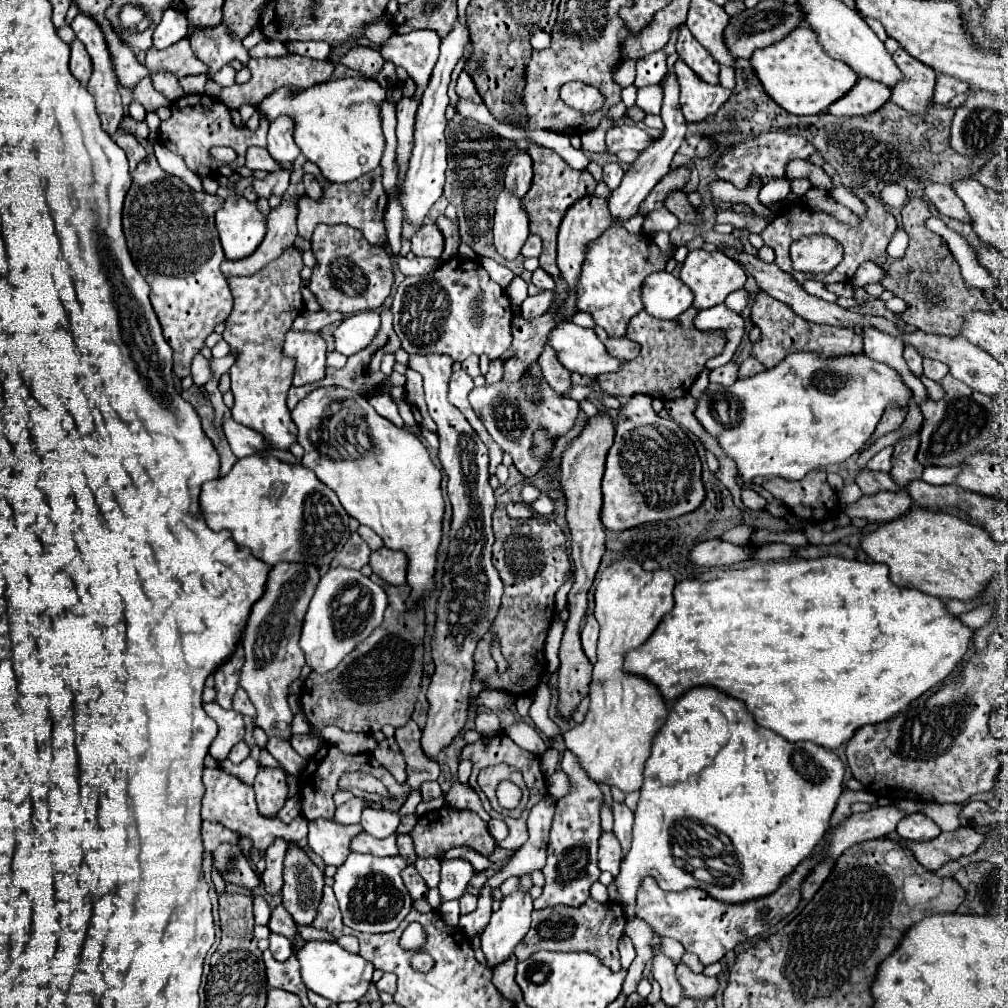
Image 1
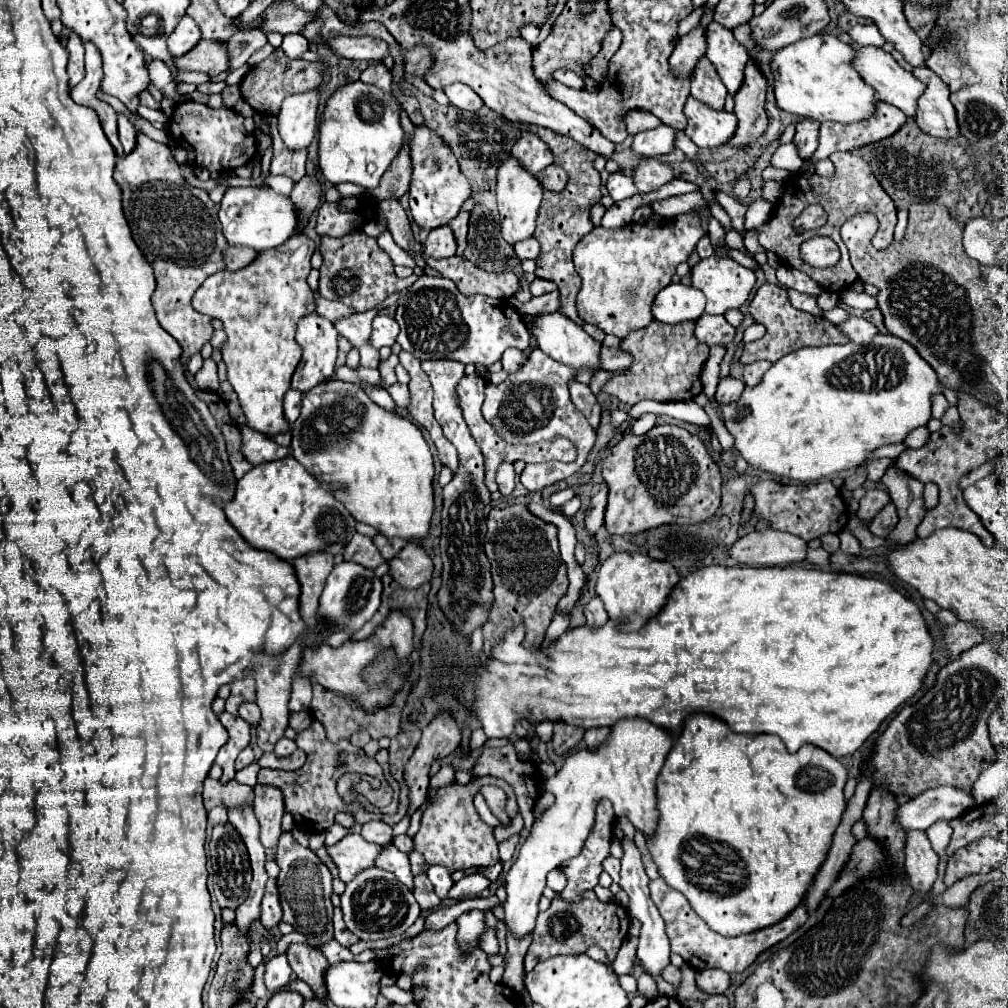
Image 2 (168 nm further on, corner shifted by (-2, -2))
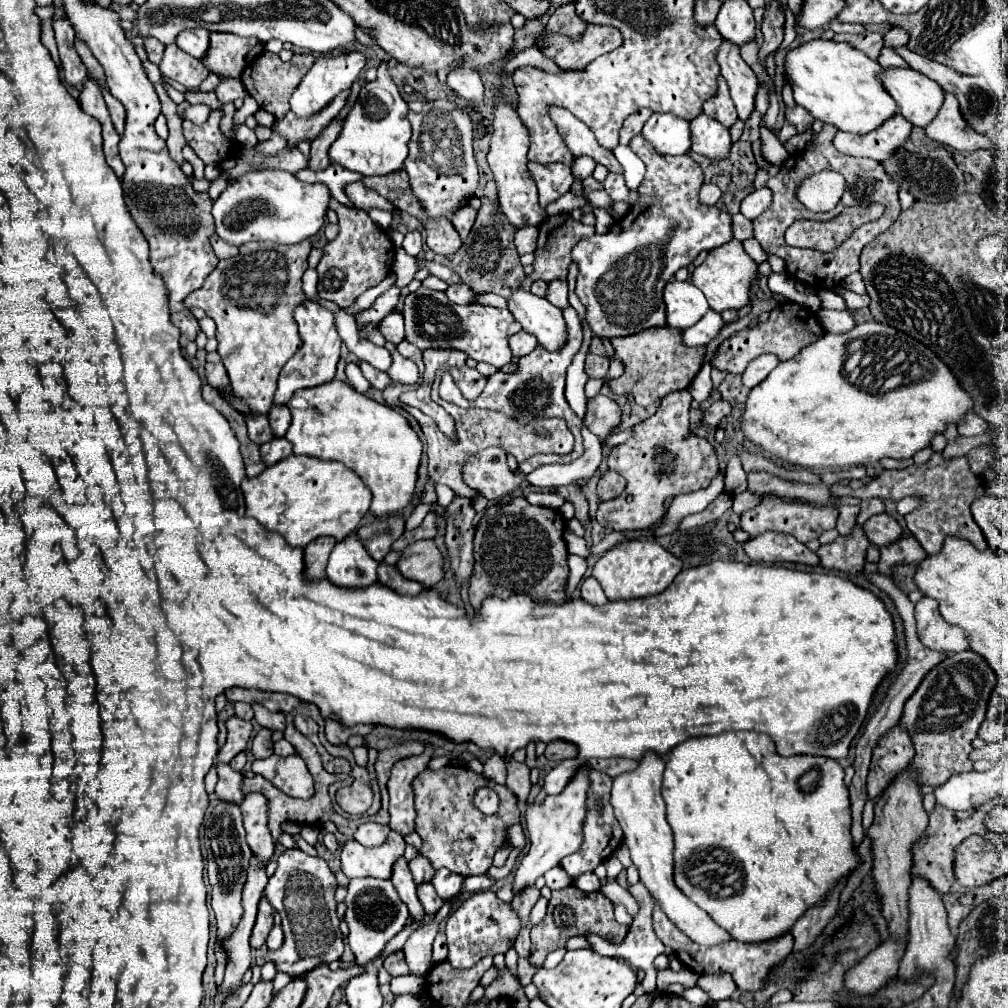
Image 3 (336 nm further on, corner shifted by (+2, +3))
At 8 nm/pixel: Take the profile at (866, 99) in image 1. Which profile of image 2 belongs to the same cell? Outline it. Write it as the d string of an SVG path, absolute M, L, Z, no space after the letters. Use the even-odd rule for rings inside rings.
M878 103L878 111L872 119L868 121L862 121L862 123L854 123L854 125L842 125L842 123L832 123L832 121L824 121L820 125L820 147L816 149L816 153L812 155L812 159L804 161L804 167L802 167L802 173L810 175L814 173L814 161L818 159L826 159L830 157L832 153L836 151L844 151L844 153L850 153L850 151L856 151L864 145L872 145L874 141L882 141L884 137L892 137L892 133L900 131L902 125L906 121L906 115L900 113L900 109L894 109L894 105L888 105L888 103Z

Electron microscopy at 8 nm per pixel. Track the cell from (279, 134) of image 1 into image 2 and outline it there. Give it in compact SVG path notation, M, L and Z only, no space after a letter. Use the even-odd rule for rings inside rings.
M320 87L308 91L308 93L298 93L298 95L288 95L282 101L282 109L278 115L278 127L280 127L280 135L284 139L284 143L290 149L304 149L312 143L312 139L316 137L316 129L318 129L318 103L320 103Z

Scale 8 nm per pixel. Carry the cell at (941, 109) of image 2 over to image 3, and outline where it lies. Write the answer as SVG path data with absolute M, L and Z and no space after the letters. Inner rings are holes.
M944 92L944 102L934 120L924 128L924 132L932 140L952 146L956 150L980 150L994 146L990 138L984 138L984 134L974 132L966 124L966 120L962 120L958 100L950 92Z

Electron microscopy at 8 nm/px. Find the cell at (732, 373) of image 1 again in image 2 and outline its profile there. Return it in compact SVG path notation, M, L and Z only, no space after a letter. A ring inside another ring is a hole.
M726 377L726 379L720 379L720 385L718 385L718 391L716 391L716 401L720 405L728 405L732 401L738 401L740 399L740 393L744 391L744 383L734 379L734 377Z

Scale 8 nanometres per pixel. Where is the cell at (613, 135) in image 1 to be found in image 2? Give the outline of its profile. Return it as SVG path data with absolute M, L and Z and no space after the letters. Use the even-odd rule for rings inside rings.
M658 125L656 129L638 133L632 143L632 151L646 157L668 155L674 149L676 149L676 129L668 125Z

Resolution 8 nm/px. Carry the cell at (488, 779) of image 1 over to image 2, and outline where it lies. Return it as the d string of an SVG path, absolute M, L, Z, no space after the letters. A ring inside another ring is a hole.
M474 777L472 781L474 783L468 783L468 785L450 783L446 787L440 787L434 795L430 795L428 807L422 813L420 831L414 837L414 847L418 853L424 855L428 865L446 865L448 871L460 871L460 869L470 869L470 867L490 867L500 861L494 829L490 825L482 823L482 819L476 815L472 799L480 787L496 785L506 791L506 795L508 795L506 811L508 811L508 817L514 817L518 813L514 791L508 783L504 783L496 777L482 777L482 779Z

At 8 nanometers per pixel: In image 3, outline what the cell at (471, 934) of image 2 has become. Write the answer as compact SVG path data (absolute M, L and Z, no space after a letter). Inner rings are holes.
M492 890L476 892L468 900L464 900L446 922L446 938L448 938L448 960L454 968L470 968L478 960L488 954L506 952L520 932L520 920L512 912L510 904L502 902Z

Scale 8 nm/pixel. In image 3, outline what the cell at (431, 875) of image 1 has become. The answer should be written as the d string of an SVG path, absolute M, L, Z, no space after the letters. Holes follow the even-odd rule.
M438 868L434 878L432 878L432 886L436 888L438 896L444 900L450 900L454 894L460 892L464 878L456 872L448 872L448 868Z

